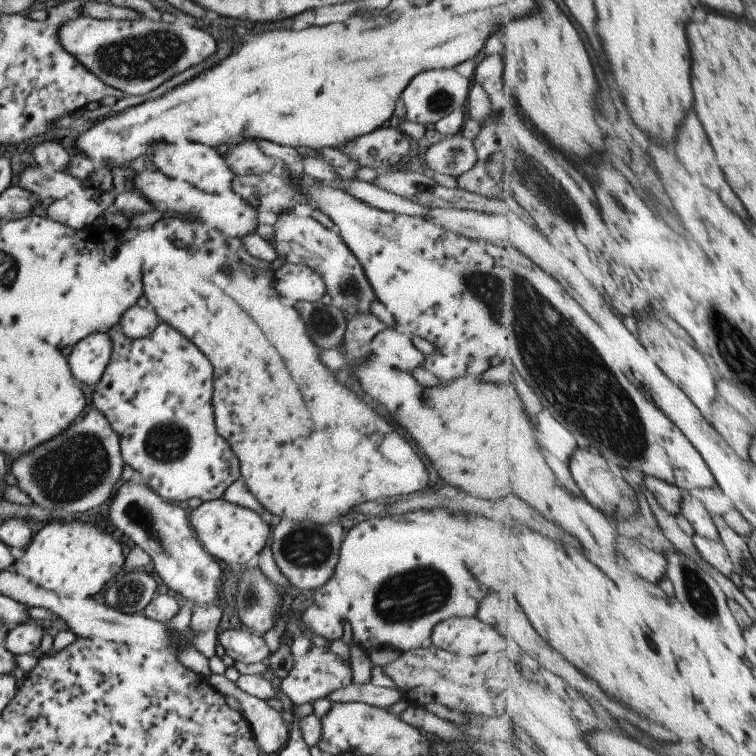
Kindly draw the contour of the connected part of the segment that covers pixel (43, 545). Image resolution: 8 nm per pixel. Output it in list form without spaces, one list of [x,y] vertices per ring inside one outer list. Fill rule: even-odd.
[[[73,519],[72,522],[52,520],[45,523],[27,548],[17,554],[12,567],[18,576],[58,596],[87,599],[98,594],[104,584],[108,584],[118,574],[124,562],[126,557],[121,554],[114,534],[99,524]]]

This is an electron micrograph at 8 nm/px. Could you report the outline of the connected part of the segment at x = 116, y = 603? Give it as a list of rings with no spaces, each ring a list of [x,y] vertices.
[[[132,570],[108,586],[104,603],[126,614],[142,613],[156,595],[154,576],[143,570]]]

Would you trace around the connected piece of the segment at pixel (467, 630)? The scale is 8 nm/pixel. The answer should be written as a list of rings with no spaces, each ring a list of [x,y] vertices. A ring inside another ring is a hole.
[[[448,618],[436,624],[430,638],[432,646],[454,654],[480,654],[486,624],[476,618]]]

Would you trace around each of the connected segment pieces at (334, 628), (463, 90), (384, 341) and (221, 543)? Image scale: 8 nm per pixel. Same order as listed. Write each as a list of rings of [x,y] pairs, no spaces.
[[[312,604],[301,617],[306,630],[310,630],[312,634],[323,636],[331,643],[342,638],[344,630],[337,616],[325,608]]]
[[[454,68],[448,70],[426,70],[414,76],[408,88],[402,92],[402,100],[406,104],[406,117],[417,125],[436,124],[441,118],[446,118],[467,101],[468,92],[472,82],[456,72]]]
[[[400,328],[384,329],[374,336],[372,352],[378,358],[386,358],[390,366],[404,372],[412,372],[424,364],[424,355],[414,346],[412,337],[410,332],[400,332]]]
[[[222,498],[203,501],[190,513],[191,527],[202,546],[219,561],[246,565],[260,552],[271,535],[271,526],[250,508],[232,504]]]

